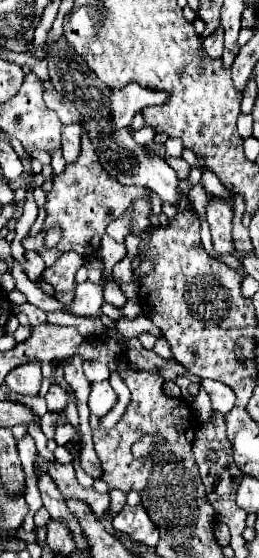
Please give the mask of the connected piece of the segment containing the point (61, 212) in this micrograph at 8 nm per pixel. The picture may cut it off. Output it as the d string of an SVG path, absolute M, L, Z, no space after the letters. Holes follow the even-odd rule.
M84 134L82 136L82 150L80 150L78 160L74 164L66 164L66 170L62 174L54 176L54 186L46 194L44 228L32 238L26 236L22 240L22 246L24 246L24 250L38 252L44 258L46 266L52 266L54 260L64 252L78 252L80 256L92 256L92 254L96 254L100 250L100 240L102 240L102 236L106 232L106 226L110 222L118 220L130 208L130 204L136 198L148 200L146 190L138 188L138 186L122 186L112 176L108 176L104 172L104 168L98 164L98 156L96 156L96 152L92 148L90 138ZM56 224L62 226L64 238L56 248L48 250L44 246L44 234L46 234L48 228L52 228Z

